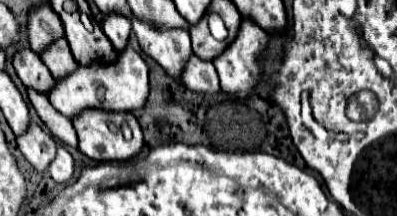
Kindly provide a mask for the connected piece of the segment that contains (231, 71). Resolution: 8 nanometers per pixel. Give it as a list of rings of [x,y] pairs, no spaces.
[[[243,19],[241,23],[241,29],[239,29],[239,35],[237,39],[223,51],[223,55],[219,55],[213,65],[219,73],[219,79],[221,79],[221,89],[231,95],[231,97],[241,97],[241,99],[247,99],[247,95],[251,91],[255,91],[257,83],[261,81],[261,67],[259,67],[259,59],[263,55],[263,51],[267,49],[269,45],[269,37],[263,29],[259,29],[253,21],[249,19]]]

